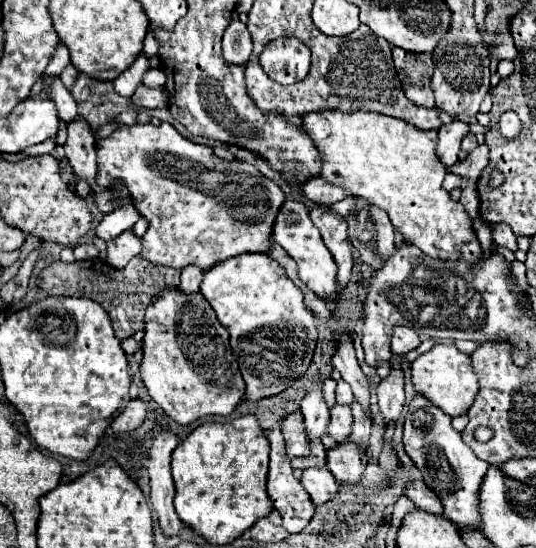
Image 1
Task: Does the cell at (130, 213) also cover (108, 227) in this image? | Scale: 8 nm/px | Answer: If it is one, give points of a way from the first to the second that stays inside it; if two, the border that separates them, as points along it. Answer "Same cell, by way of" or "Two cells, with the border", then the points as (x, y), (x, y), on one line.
Same cell, by way of (120, 222)

